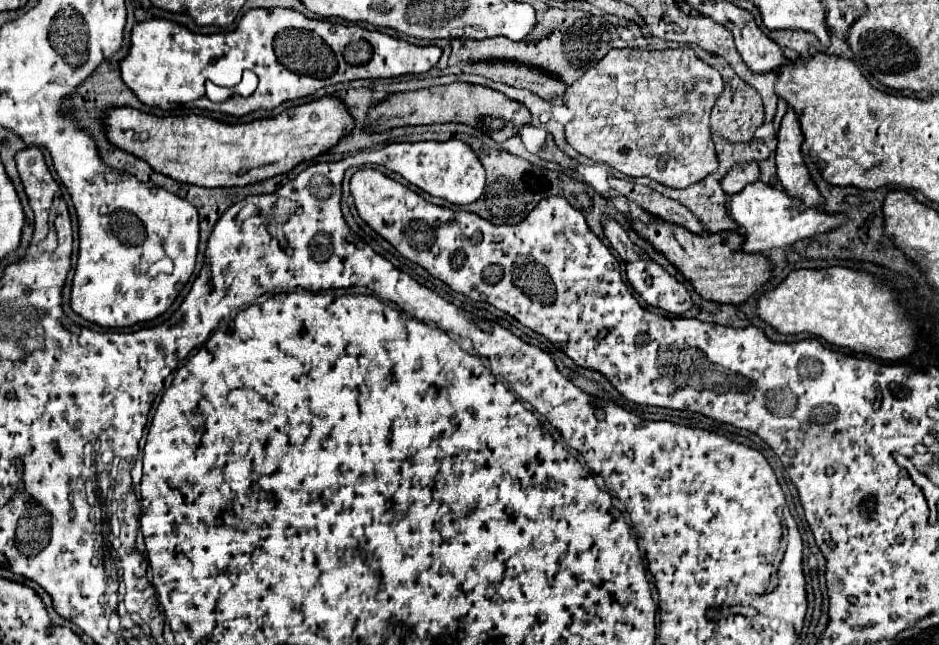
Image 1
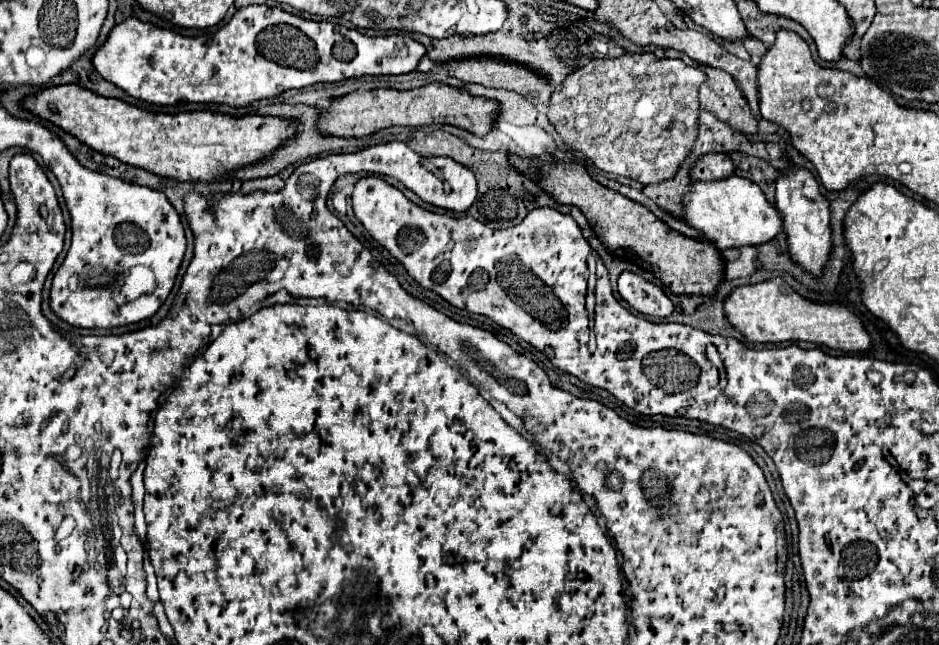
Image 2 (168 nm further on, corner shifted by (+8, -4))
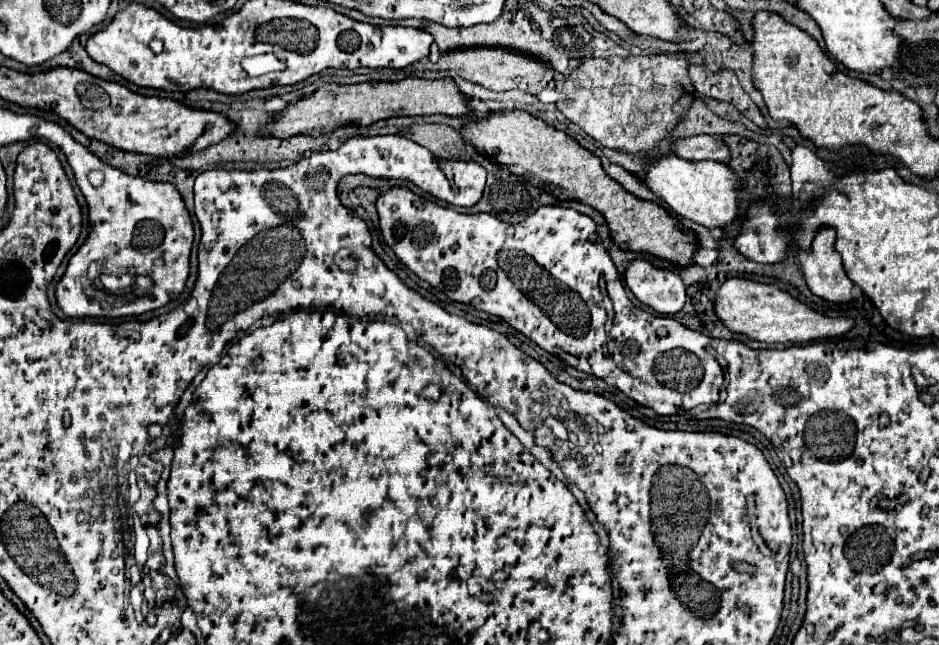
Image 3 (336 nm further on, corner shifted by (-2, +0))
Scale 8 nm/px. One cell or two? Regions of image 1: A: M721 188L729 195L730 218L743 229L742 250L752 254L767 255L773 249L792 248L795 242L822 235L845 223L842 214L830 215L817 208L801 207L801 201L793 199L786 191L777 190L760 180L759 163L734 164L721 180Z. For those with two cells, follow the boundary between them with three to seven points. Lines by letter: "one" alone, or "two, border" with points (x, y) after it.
A: two, border (759, 179), (753, 180), (739, 191), (729, 195)

